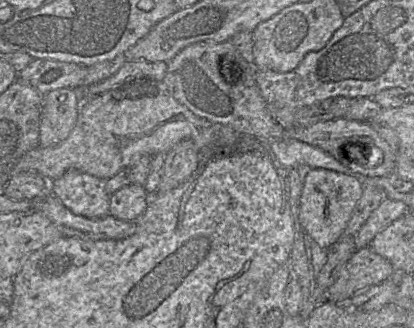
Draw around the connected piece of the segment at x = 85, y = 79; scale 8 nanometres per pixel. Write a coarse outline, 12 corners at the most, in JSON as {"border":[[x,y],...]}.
{"border":[[33,59],[17,78],[41,95],[88,87],[125,63],[93,65]]}

